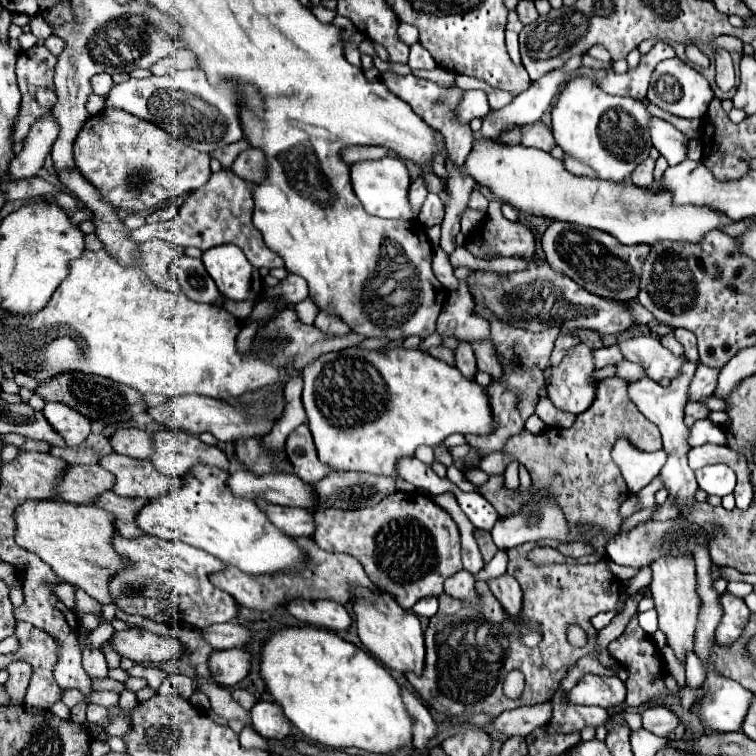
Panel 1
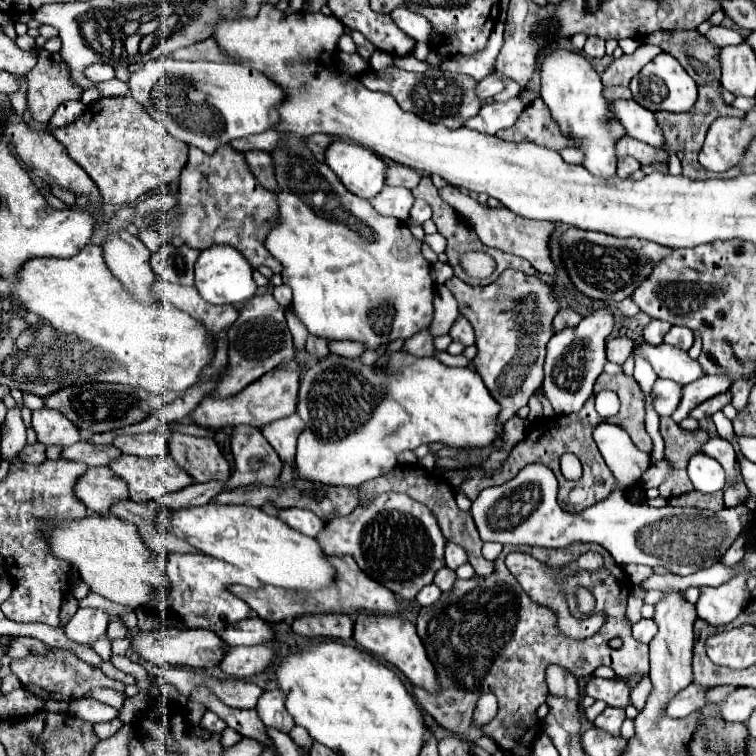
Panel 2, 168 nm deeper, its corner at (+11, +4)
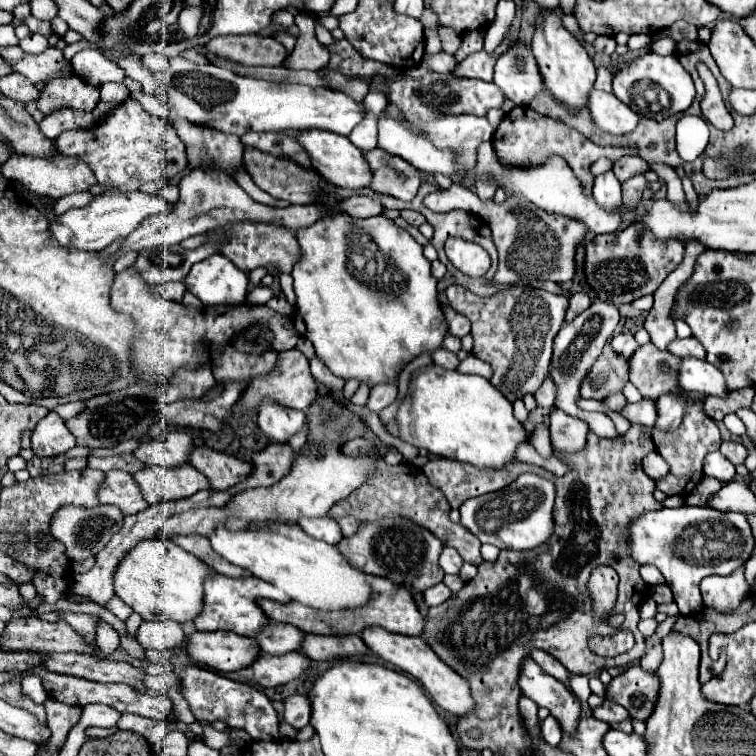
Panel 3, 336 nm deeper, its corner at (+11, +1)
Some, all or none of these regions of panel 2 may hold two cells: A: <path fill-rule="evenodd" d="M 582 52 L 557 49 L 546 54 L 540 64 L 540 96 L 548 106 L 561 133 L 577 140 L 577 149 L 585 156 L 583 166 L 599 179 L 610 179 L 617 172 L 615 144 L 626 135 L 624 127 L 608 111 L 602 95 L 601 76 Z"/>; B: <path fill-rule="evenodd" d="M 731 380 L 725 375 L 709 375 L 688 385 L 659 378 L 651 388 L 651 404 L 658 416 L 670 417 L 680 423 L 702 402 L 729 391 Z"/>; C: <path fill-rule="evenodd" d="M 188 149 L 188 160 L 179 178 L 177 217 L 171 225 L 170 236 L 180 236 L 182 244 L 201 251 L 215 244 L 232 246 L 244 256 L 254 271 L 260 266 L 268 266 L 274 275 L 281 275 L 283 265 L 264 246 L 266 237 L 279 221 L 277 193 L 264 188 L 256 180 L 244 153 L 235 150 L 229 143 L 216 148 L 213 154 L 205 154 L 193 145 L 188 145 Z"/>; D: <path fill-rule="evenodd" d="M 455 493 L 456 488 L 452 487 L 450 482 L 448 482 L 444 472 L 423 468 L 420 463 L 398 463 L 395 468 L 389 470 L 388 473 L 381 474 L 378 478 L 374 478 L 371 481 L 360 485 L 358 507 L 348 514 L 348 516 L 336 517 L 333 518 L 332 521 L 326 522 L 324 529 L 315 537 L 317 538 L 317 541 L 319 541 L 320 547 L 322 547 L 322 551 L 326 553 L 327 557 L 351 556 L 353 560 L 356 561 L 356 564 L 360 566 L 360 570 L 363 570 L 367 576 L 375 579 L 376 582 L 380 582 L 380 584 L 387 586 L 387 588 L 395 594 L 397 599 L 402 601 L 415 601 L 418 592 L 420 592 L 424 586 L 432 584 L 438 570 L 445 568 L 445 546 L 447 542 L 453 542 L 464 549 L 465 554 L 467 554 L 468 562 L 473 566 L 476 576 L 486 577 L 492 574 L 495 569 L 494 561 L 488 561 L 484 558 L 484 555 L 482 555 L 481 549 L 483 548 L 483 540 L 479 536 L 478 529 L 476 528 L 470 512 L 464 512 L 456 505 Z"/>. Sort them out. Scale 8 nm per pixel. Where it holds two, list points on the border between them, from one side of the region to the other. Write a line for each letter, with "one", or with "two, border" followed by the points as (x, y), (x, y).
A: one
B: two, border (683, 385), (680, 390), (679, 401), (670, 416)
C: one
D: two, border (358, 507), (366, 506), (385, 491), (406, 493), (427, 507), (447, 541)

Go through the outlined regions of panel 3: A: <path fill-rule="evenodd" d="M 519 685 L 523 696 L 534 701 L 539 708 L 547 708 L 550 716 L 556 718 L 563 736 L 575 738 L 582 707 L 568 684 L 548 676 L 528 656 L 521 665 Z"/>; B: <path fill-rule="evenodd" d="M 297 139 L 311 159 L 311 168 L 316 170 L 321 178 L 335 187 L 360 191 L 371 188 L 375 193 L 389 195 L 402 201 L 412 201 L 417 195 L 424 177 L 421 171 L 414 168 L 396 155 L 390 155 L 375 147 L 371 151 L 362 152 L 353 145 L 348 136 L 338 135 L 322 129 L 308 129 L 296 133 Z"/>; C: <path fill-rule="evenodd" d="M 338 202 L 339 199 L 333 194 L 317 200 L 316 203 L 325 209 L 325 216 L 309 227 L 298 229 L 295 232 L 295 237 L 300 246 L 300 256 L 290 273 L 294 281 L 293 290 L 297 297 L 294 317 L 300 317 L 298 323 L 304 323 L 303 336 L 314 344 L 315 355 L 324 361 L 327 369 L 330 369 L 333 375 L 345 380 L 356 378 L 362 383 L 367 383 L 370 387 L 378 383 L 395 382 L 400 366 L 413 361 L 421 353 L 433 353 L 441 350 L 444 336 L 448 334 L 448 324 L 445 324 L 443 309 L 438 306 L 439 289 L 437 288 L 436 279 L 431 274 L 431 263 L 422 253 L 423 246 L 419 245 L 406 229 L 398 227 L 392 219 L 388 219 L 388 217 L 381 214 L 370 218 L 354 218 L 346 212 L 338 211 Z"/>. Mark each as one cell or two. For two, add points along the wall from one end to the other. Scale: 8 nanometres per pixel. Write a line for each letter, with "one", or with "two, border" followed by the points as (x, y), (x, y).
A: one
B: two, border (365, 152), (364, 156), (371, 171), (371, 187)
C: one

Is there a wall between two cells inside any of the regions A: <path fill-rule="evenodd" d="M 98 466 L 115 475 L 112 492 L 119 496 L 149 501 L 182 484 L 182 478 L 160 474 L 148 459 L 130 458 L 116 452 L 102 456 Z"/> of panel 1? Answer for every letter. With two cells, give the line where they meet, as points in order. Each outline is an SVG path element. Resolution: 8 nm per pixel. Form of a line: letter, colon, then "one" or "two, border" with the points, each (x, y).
A: one

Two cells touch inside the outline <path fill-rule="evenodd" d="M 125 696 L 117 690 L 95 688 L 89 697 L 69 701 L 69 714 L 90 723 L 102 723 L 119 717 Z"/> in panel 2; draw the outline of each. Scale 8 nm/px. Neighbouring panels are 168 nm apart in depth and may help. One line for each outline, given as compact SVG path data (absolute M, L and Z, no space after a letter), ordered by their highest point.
M95 688L95 690L91 691L89 699L113 706L113 708L116 708L118 711L122 711L125 702L125 696L122 695L122 693L108 688Z
M89 697L69 701L69 714L90 723L108 722L119 717L116 708Z

